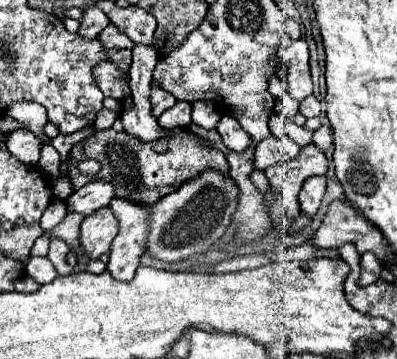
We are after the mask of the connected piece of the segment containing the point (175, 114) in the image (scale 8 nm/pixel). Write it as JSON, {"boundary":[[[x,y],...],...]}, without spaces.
{"boundary":[[[178,101],[172,109],[164,111],[158,117],[158,125],[162,125],[164,129],[184,129],[190,125],[190,113],[192,105],[188,101]]]}

